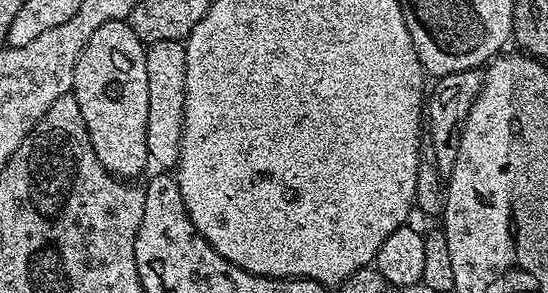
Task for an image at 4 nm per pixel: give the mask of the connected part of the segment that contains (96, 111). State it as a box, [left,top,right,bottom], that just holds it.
[71,21,151,180]

